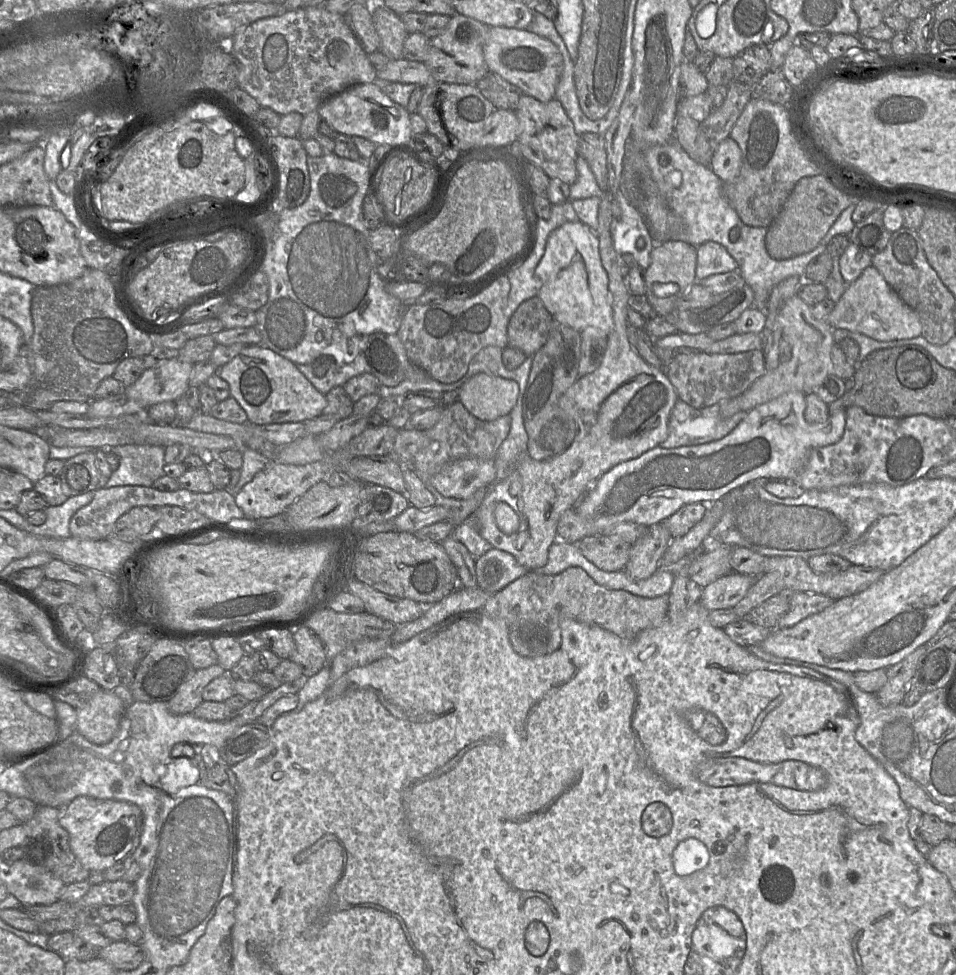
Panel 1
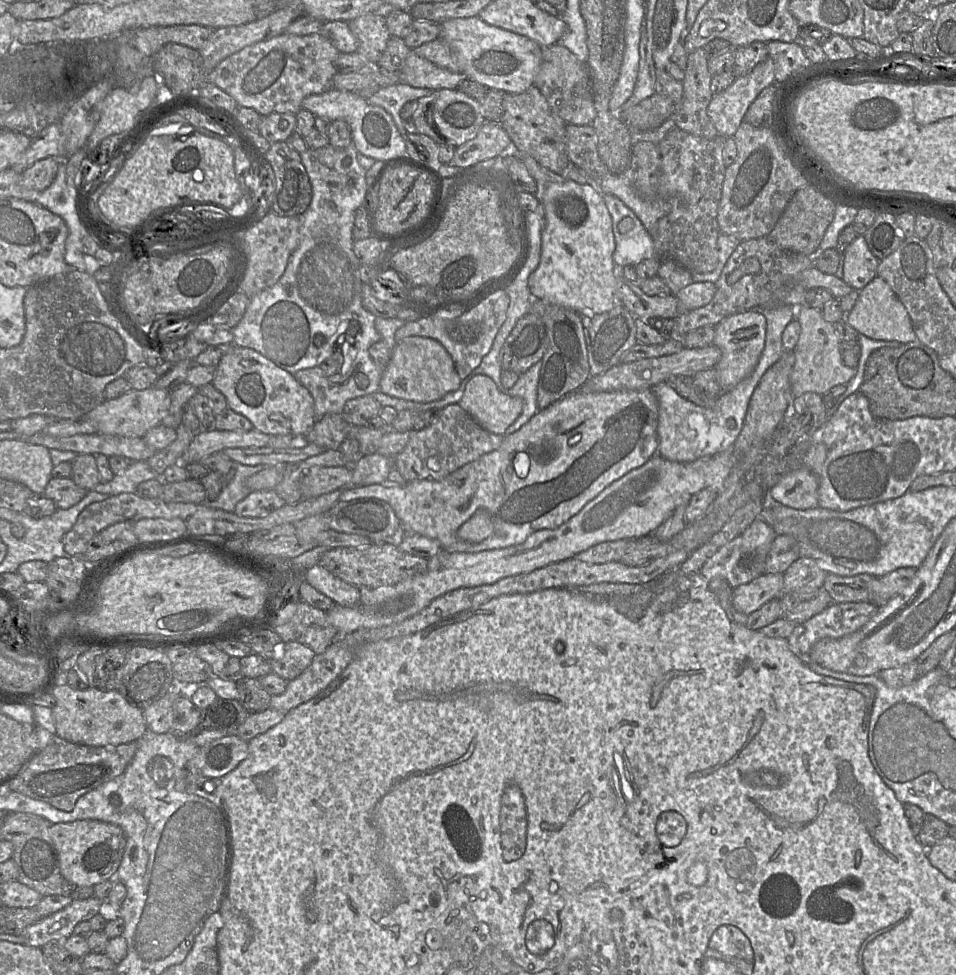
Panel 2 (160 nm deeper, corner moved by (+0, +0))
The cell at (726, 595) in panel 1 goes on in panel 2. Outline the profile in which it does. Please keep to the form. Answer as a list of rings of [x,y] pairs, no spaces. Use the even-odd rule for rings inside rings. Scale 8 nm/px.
[[[783,573],[763,574],[733,589],[732,603],[737,612],[748,615],[765,603],[783,595]]]

